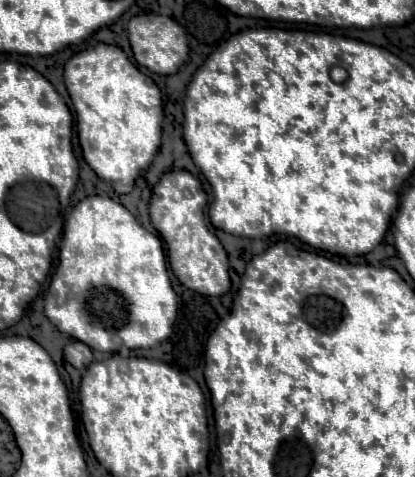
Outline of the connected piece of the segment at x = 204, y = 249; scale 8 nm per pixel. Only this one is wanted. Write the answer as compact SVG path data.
M180 169L180 171L166 171L160 181L152 189L150 199L150 221L156 231L162 235L168 247L168 261L182 285L200 293L220 297L230 291L230 275L228 275L228 255L212 235L204 221L204 207L206 207L206 193L202 191L200 181Z

